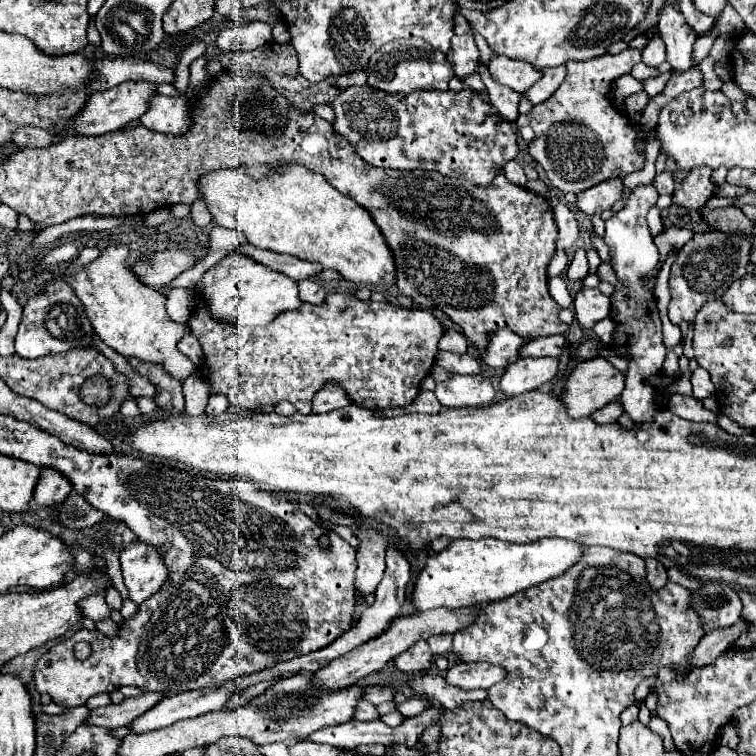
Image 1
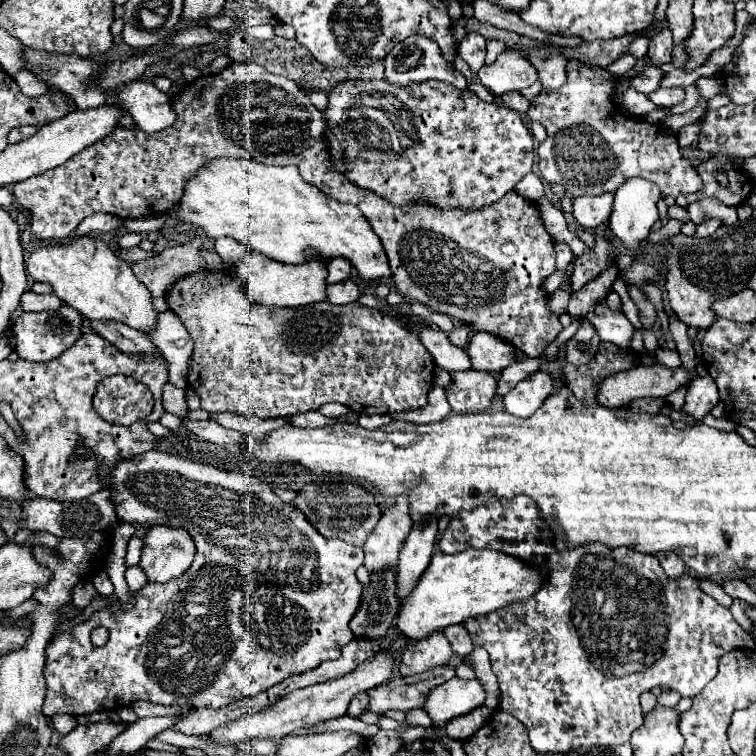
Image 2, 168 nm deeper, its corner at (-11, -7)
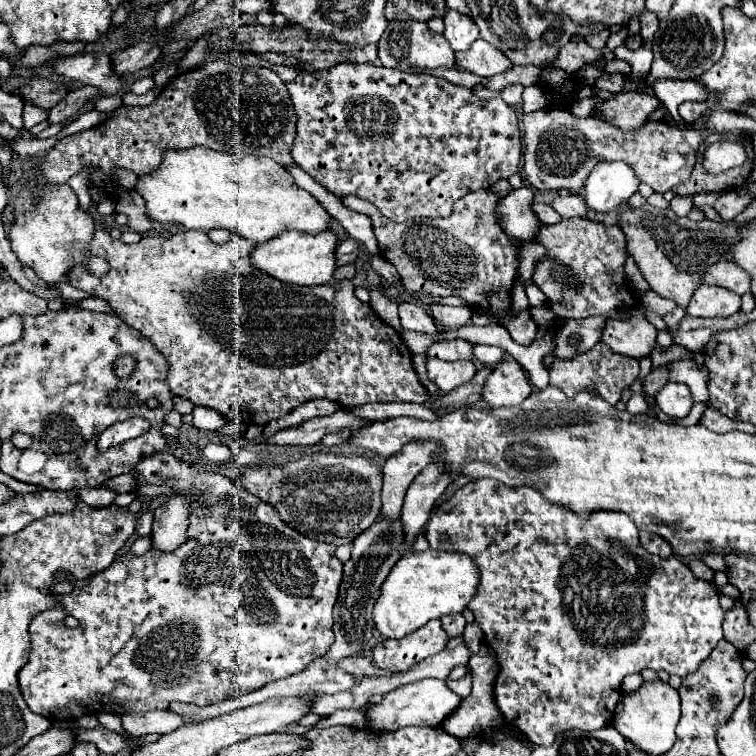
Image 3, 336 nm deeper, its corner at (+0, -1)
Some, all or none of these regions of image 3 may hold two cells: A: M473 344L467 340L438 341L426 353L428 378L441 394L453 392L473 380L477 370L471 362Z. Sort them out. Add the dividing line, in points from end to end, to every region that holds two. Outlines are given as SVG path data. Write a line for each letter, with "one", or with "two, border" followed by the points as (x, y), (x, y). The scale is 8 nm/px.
A: two, border (426, 359), (428, 357), (438, 357), (449, 361), (456, 359), (468, 359), (470, 361)

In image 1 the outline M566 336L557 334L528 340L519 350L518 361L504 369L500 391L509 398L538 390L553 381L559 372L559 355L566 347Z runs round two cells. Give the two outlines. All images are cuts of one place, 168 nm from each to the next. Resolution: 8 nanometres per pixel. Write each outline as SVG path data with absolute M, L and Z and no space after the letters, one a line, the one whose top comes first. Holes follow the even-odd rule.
M564 334L536 337L533 340L528 340L527 344L521 347L519 357L523 359L529 357L558 358L563 353L566 344Z
M553 357L520 358L504 369L501 376L500 391L509 398L538 390L553 381L559 372L559 359Z

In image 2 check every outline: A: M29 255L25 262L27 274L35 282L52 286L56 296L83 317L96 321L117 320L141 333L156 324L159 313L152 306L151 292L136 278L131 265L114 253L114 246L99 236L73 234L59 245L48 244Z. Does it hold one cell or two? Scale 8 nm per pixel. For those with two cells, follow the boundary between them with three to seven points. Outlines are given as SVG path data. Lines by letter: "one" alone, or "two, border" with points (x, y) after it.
A: one

